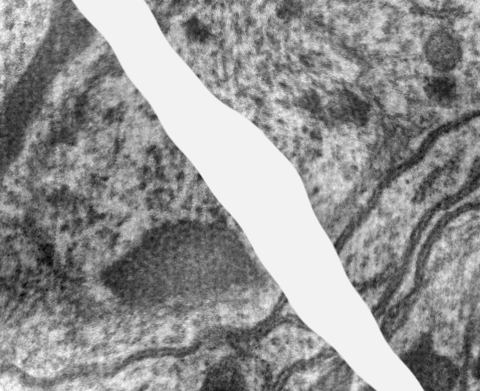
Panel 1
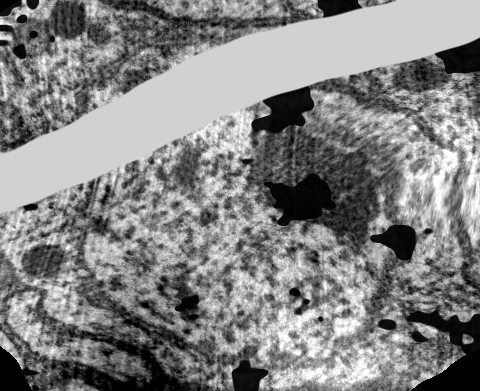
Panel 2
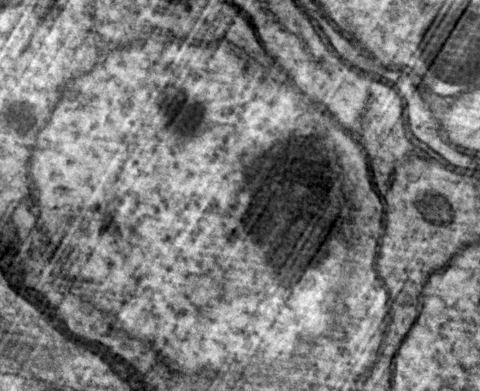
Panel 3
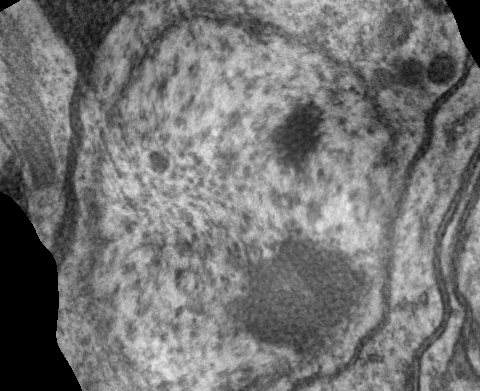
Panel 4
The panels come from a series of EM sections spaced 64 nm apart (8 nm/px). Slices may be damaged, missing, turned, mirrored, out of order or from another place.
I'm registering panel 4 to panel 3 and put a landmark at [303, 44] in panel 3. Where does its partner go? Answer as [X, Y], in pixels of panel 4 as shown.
[431, 202]

